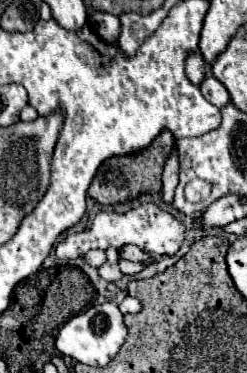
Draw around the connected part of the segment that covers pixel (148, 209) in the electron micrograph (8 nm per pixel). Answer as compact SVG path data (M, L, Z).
M146 202L146 204L140 204L138 208L128 210L124 214L116 214L116 212L96 214L96 218L94 218L94 222L92 222L92 226L88 230L66 236L64 240L58 242L56 256L60 260L72 260L72 258L78 258L78 256L86 254L88 250L94 250L94 248L106 250L108 246L120 248L124 244L136 244L138 248L142 248L142 250L146 250L150 254L162 256L162 254L178 252L182 240L184 240L184 226L170 212L162 210L156 204Z

